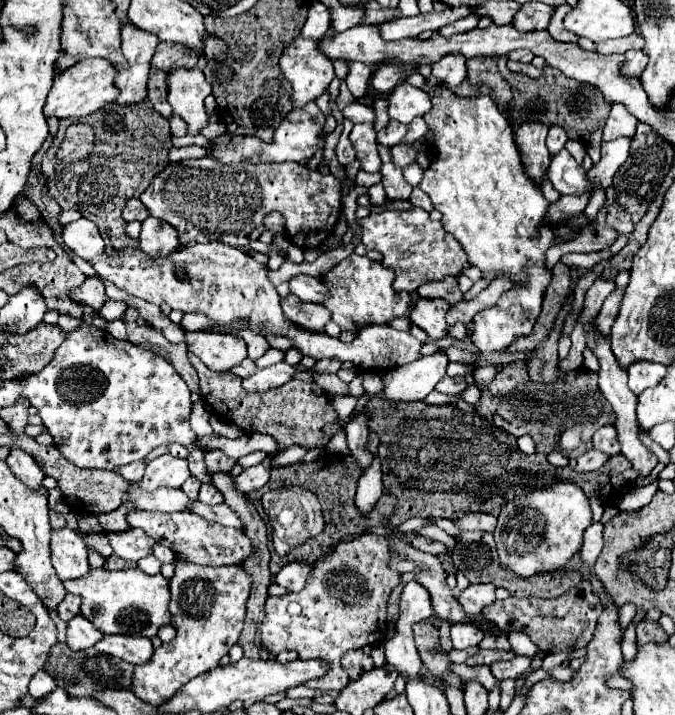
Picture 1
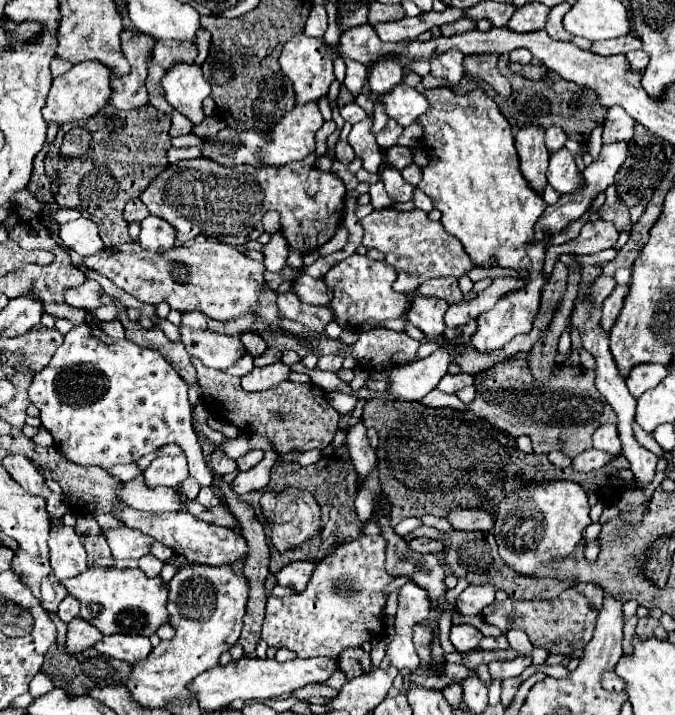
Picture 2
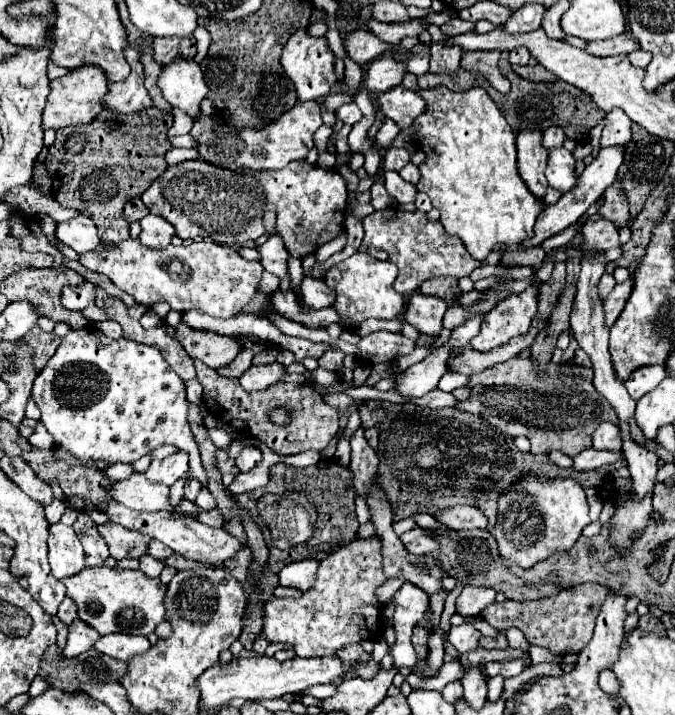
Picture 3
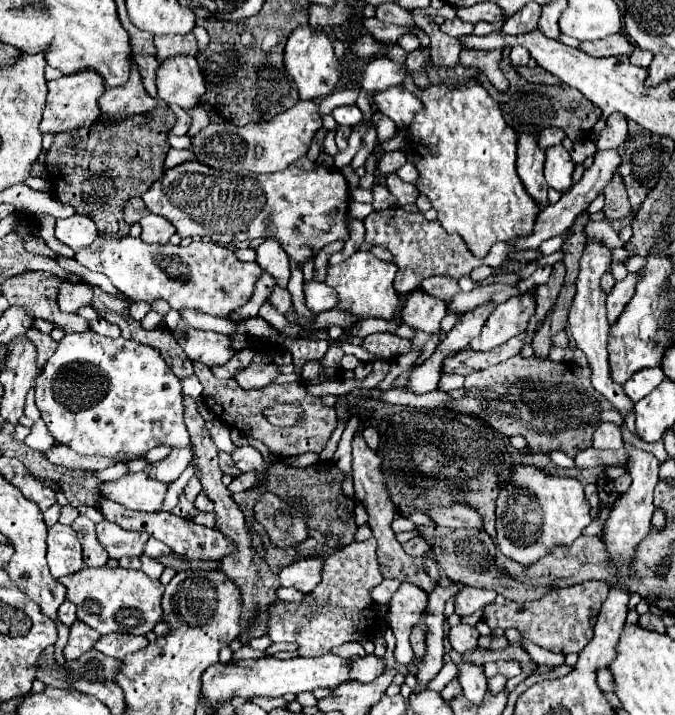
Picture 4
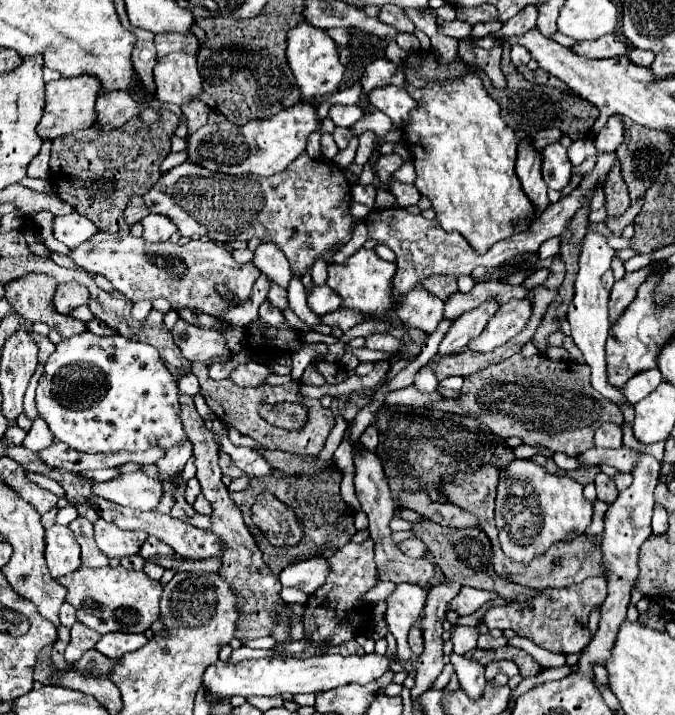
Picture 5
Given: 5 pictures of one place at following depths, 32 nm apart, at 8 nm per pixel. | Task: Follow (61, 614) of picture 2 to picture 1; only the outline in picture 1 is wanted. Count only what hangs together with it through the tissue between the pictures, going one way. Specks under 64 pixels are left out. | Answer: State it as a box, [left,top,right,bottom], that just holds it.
[58,594,80,622]

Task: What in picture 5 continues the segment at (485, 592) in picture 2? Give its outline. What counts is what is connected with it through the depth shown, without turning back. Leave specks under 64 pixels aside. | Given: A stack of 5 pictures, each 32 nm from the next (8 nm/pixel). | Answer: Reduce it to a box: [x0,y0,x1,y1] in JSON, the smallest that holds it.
[450,588,496,616]

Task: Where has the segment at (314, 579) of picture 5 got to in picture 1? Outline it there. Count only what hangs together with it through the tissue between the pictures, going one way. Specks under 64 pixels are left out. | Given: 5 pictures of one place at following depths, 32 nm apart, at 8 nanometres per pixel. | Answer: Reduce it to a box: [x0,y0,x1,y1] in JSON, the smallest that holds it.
[274,562,312,592]

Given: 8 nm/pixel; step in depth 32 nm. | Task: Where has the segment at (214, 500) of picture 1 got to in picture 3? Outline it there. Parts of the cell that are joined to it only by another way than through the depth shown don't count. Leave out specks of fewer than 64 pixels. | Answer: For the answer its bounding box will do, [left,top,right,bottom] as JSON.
[196,488,216,510]

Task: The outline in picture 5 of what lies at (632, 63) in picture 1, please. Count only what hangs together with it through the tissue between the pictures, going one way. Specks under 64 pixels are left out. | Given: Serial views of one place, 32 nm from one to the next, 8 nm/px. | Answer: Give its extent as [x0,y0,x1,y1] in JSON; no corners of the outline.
[628,48,654,66]

